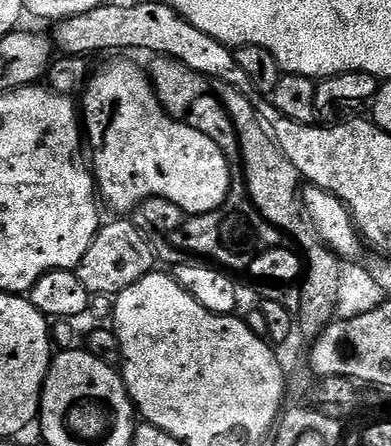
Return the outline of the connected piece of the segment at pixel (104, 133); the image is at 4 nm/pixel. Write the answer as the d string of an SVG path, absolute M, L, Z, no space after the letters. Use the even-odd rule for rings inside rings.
M113 61L110 65L105 65L101 70L94 72L88 78L87 84L84 86L85 94L82 95L81 101L79 100L79 113L83 118L83 129L93 141L97 141L97 146L93 149L93 165L91 164L91 172L95 182L95 188L99 194L100 200L105 201L114 209L114 214L125 215L128 209L136 210L142 201L147 201L151 197L160 197L162 201L168 203L170 206L176 207L181 210L185 215L196 215L198 213L210 213L215 211L221 205L225 204L227 195L229 194L229 183L231 174L231 162L225 156L220 147L215 144L211 139L207 139L207 135L203 135L203 131L195 131L188 123L181 119L174 119L169 116L165 108L161 106L157 99L157 92L153 90L153 82L149 80L146 70L141 69L137 65L132 65L129 61Z

